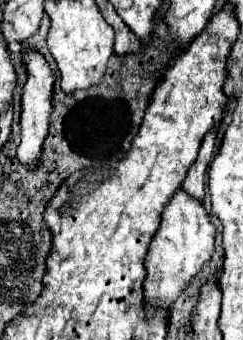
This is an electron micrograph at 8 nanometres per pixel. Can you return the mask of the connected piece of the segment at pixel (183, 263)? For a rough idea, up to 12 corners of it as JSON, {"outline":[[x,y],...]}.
{"outline":[[177,189],[147,251],[145,299],[169,309],[211,259],[215,227]]}

